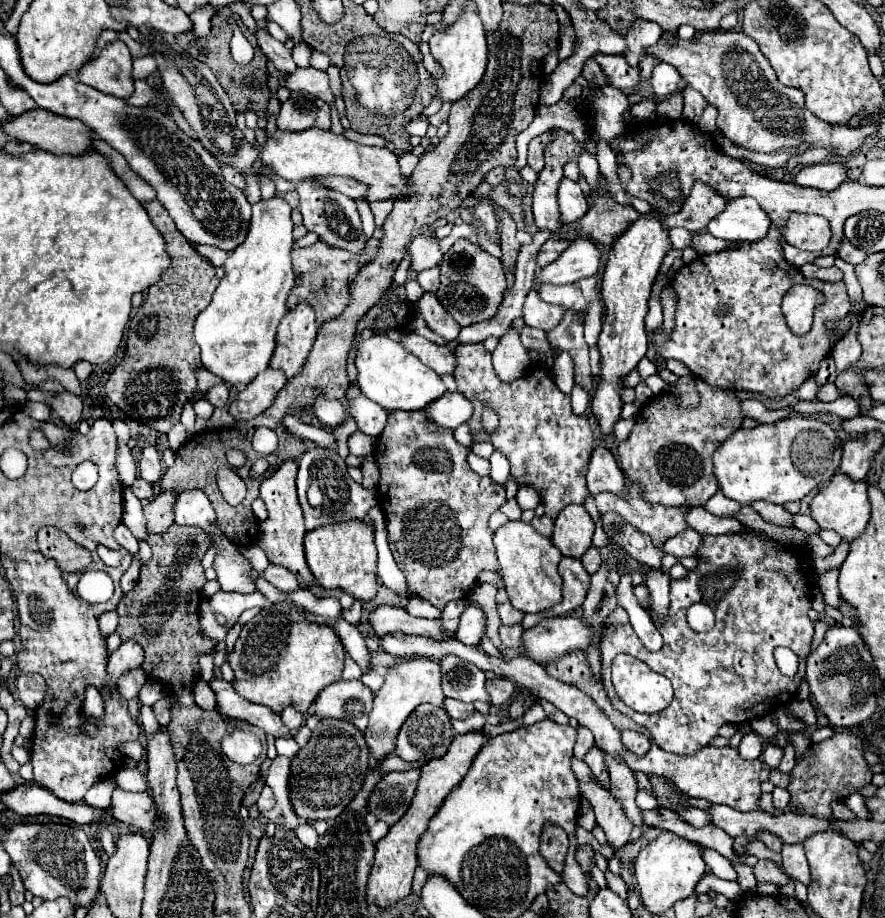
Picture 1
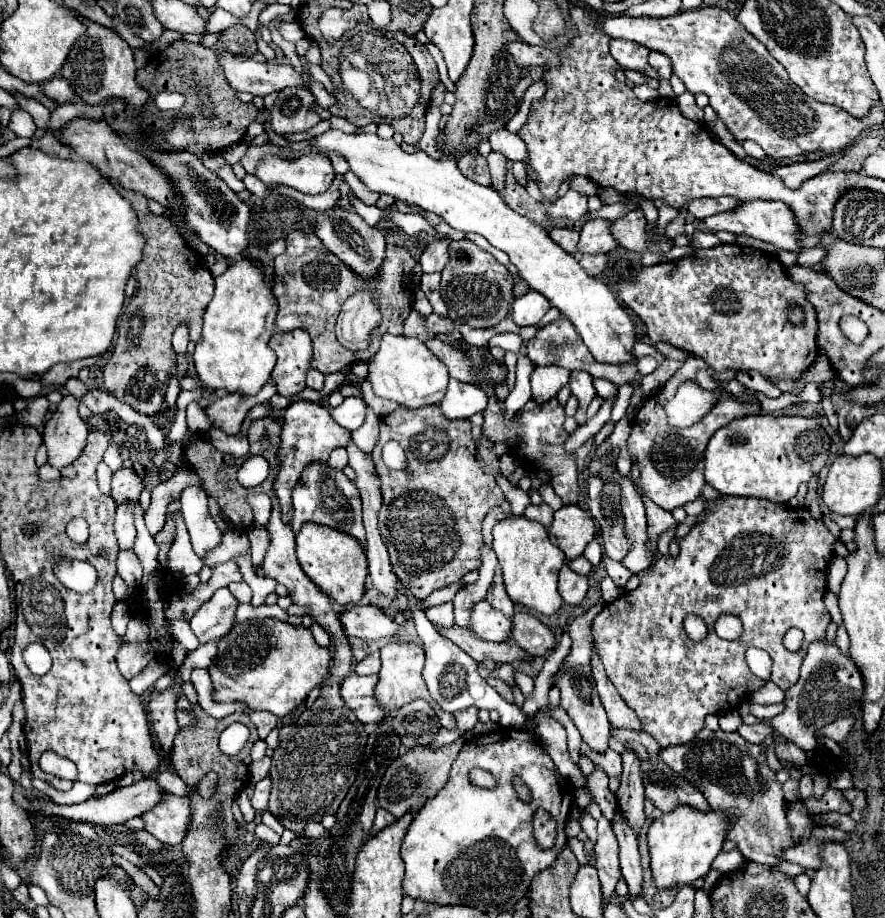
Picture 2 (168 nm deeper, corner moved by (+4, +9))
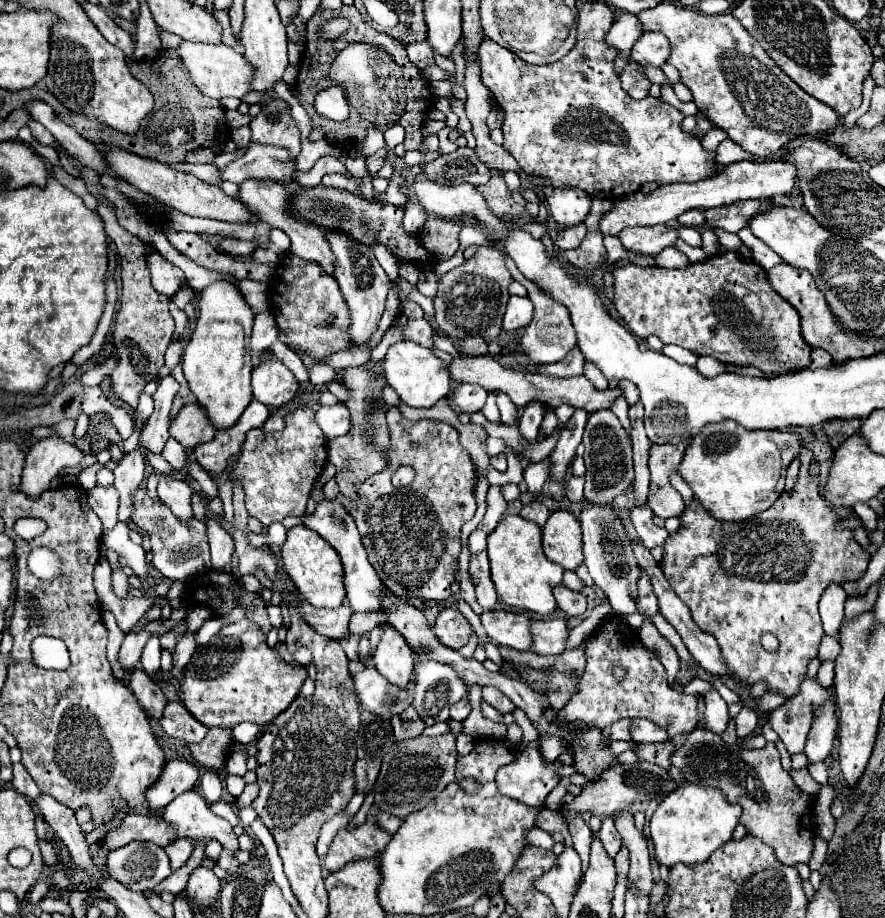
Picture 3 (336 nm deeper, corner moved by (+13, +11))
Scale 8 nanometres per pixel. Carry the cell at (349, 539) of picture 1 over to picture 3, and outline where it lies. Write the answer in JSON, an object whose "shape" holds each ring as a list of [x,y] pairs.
{"shape":[[[305,525],[291,527],[287,531],[287,541],[281,547],[281,561],[283,561],[283,569],[287,571],[287,575],[295,583],[301,597],[305,601],[309,601],[313,607],[337,609],[337,607],[343,605],[345,587],[343,587],[343,563],[341,563],[341,557],[315,531],[311,531]]]}

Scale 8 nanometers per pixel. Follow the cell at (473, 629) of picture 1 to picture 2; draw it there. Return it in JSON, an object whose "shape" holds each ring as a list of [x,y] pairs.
{"shape":[[[480,601],[472,611],[472,631],[486,641],[506,641],[512,633],[512,617],[506,617],[490,603]]]}

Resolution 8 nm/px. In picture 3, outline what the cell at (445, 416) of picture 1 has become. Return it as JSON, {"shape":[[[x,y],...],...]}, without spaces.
{"shape":[[[461,383],[457,387],[451,389],[451,393],[447,395],[447,403],[453,407],[459,407],[461,413],[475,413],[481,411],[487,399],[487,391],[479,385],[467,385]]]}

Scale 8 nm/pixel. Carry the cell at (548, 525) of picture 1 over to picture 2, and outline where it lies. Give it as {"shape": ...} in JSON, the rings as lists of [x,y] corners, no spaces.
{"shape":[[[542,503],[542,505],[530,505],[530,507],[524,511],[524,515],[526,515],[526,519],[538,521],[538,523],[542,523],[546,529],[550,529],[554,511],[552,511],[552,507],[550,507],[550,505]]]}

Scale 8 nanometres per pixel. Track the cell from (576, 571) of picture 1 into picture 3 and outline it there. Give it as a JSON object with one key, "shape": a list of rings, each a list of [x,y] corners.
{"shape":[[[563,583],[553,589],[553,595],[557,599],[557,607],[567,615],[581,615],[587,607],[585,597],[573,589],[567,589]]]}

